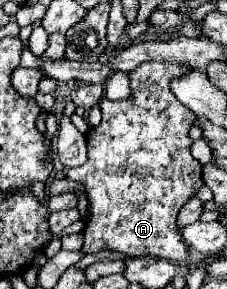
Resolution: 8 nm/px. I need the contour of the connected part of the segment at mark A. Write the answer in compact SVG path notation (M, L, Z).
M145 62L128 73L133 94L127 100L111 102L103 98L99 102L103 120L87 134L89 158L83 166L71 168L67 174L67 178L77 180L85 186L89 200L89 220L83 230L83 254L109 250L125 254L125 258L155 256L171 260L175 264L187 262L189 252L177 230L177 214L181 206L191 196L195 196L197 188L203 186L203 180L201 164L189 152L193 144L189 138L189 128L195 122L195 114L189 108L183 108L183 104L179 104L179 100L171 96L171 90L167 90L167 82L179 76L179 72L187 72L187 66L168 62Z

